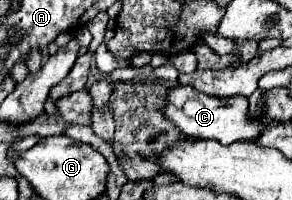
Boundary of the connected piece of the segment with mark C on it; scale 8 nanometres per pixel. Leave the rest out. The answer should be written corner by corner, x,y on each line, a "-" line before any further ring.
171,86
167,88
167,98
163,106
163,116
171,120
183,134
193,136
193,138
215,138
223,144
231,144
237,140
255,140
263,128
267,126
269,118
261,116
259,120
253,120
247,110
249,102
243,96
233,96
233,98
215,98
197,92
191,86

